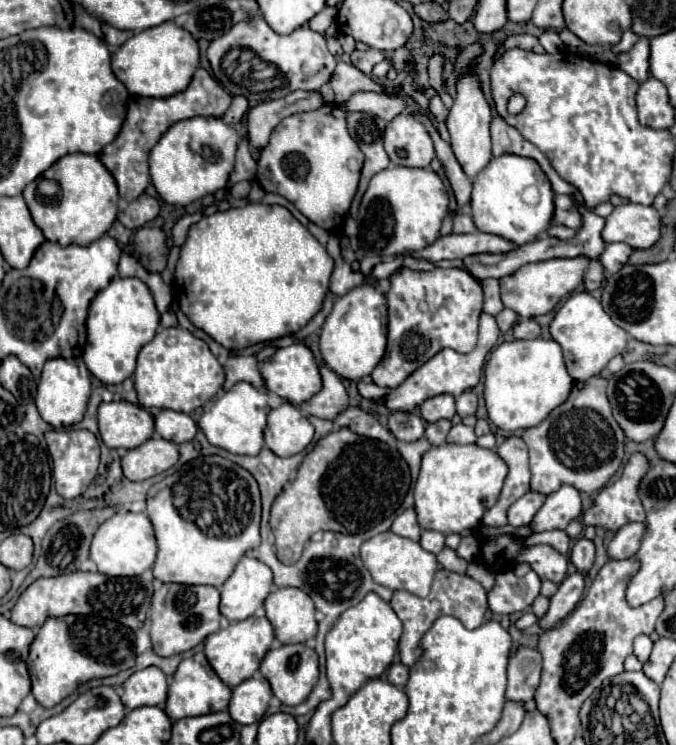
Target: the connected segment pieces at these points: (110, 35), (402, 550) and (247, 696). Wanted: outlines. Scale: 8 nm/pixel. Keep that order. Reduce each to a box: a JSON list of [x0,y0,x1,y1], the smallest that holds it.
[[101,24,133,46],[361,530,439,598],[229,672,271,724]]

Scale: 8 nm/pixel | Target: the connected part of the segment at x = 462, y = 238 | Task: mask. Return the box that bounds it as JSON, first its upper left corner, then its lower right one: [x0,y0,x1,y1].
[411,230,517,262]

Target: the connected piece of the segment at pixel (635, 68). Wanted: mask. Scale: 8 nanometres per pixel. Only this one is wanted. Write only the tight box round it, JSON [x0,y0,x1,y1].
[617,36,649,82]

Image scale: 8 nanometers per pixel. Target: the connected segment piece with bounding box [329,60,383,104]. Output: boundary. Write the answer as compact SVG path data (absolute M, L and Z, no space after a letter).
M337 60L337 68L331 76L331 88L337 96L337 104L345 104L347 98L359 90L373 90L373 92L383 92L381 84L373 82L369 76L365 76L363 72L359 72L353 64L345 64L341 60Z

